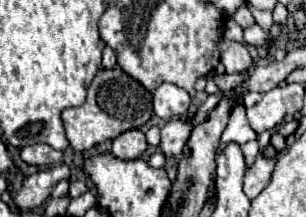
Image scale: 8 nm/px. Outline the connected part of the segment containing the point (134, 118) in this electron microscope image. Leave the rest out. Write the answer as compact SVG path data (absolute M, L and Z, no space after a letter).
M119 67L115 69L101 69L87 91L87 101L81 107L65 109L61 113L65 133L69 139L69 147L73 151L87 151L91 147L97 147L105 141L113 141L117 135L121 135L127 129L139 129L143 127L153 115L151 107L151 93L145 91L137 81L133 81L129 75L125 75Z

